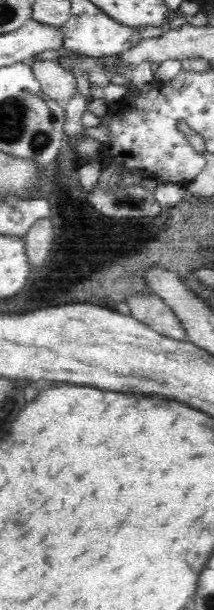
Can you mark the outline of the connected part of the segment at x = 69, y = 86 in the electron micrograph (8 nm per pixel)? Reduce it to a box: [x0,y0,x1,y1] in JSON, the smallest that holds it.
[31,61,76,103]

